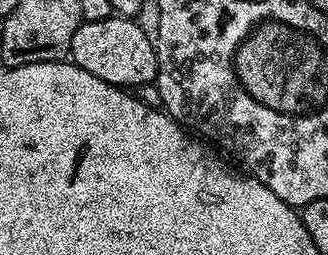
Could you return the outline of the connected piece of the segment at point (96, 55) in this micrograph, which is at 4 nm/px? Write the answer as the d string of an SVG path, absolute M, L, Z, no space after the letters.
M109 16L104 22L83 22L72 34L72 46L69 59L76 66L88 70L88 74L96 74L96 78L104 78L104 82L115 84L118 88L137 90L144 84L153 84L158 78L158 49L155 41L138 25L139 21L124 16Z

